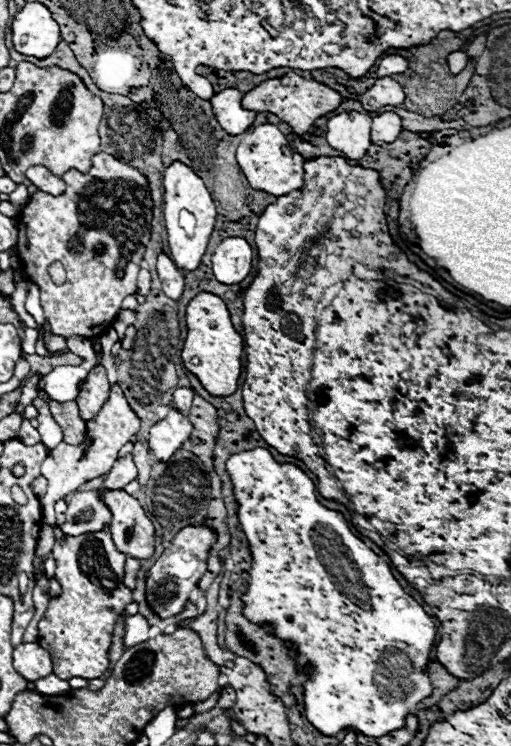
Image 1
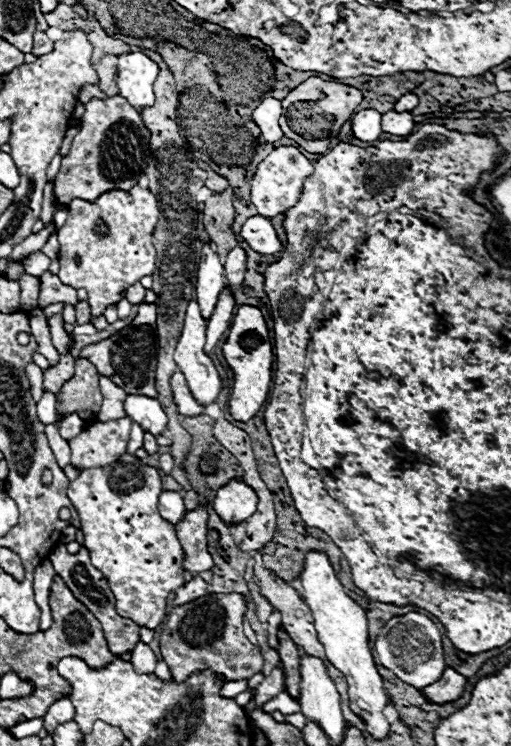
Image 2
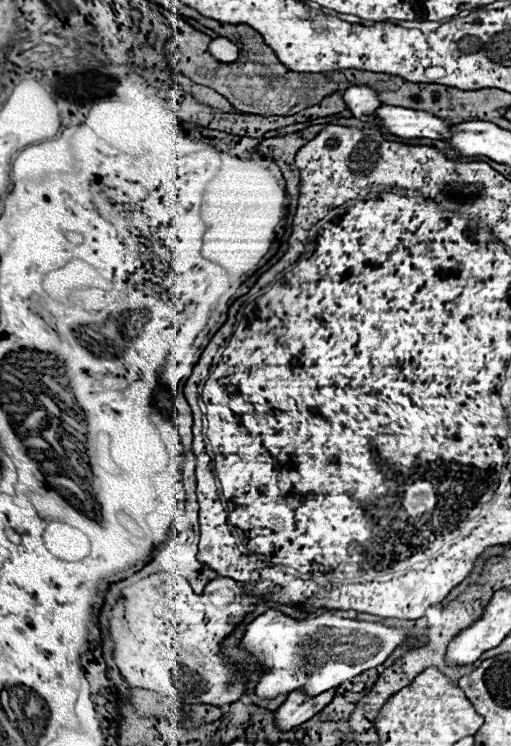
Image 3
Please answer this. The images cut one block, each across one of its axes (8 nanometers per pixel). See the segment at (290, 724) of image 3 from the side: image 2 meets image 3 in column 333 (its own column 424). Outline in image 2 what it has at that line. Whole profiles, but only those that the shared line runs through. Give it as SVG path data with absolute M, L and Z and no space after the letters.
M444 668L442 678L438 682L434 682L432 686L426 686L422 690L422 696L434 704L454 702L454 698L458 698L462 694L464 684L466 684L466 680L458 672L454 672L452 668Z

